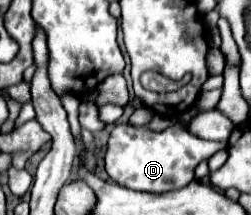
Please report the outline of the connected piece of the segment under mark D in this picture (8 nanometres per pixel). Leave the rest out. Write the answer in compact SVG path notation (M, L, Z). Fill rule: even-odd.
M195 105L189 107L173 125L159 133L145 127L133 127L129 123L117 123L109 135L105 151L107 175L127 189L147 193L167 193L191 183L195 167L219 149L227 147L225 143L203 141L187 131L187 121L191 121L197 113L199 109Z

